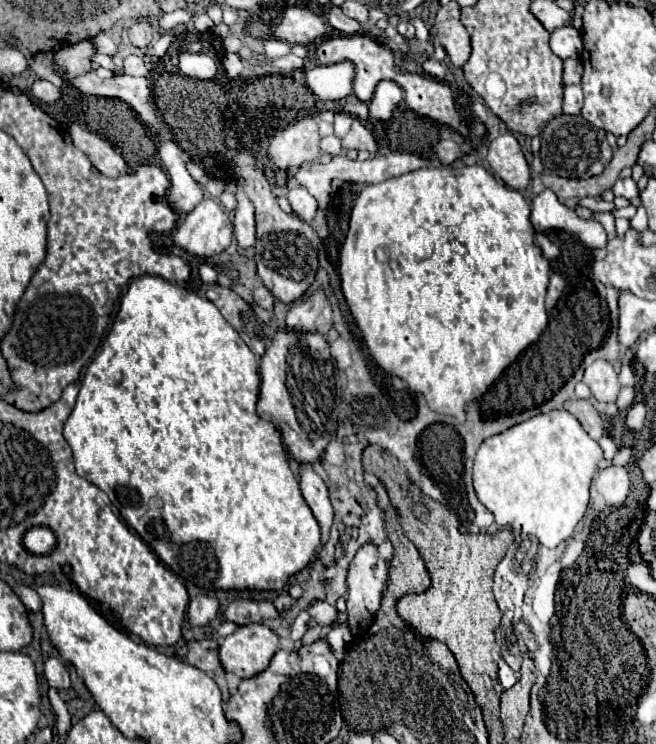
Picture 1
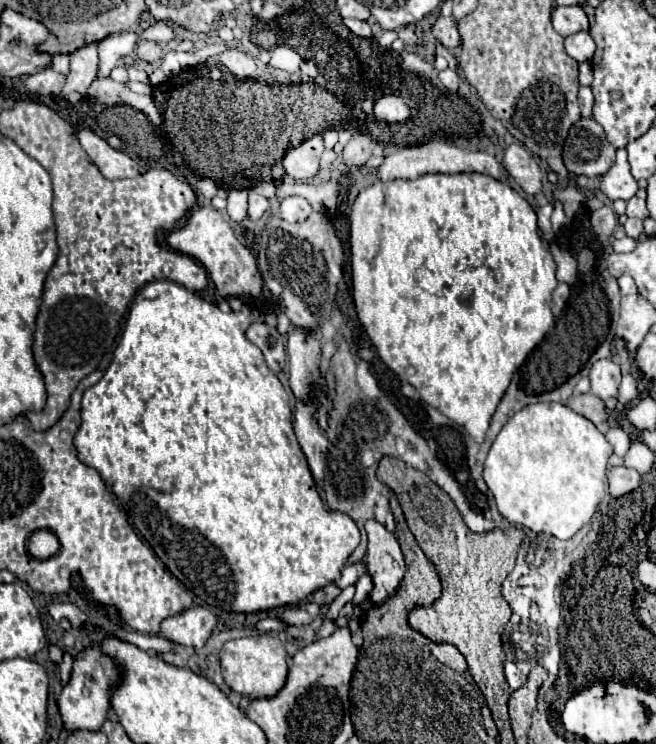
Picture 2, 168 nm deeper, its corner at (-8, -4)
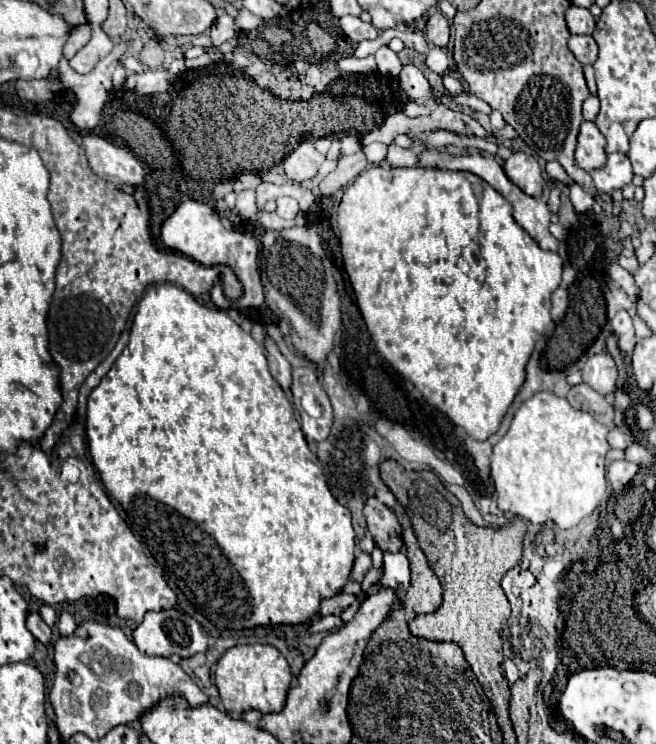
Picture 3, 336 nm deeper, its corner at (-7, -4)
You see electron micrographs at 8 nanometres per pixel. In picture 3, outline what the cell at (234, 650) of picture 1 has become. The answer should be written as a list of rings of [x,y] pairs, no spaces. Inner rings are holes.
[[[253,644],[253,646],[235,646],[227,650],[221,660],[217,662],[215,682],[221,696],[221,706],[233,714],[241,716],[249,710],[259,710],[261,714],[281,712],[287,700],[287,692],[291,688],[291,670],[283,654],[267,644]]]

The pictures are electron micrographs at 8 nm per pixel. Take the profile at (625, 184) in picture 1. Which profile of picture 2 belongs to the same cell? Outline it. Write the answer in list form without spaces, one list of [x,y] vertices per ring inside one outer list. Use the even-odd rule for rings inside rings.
[[[625,148],[616,151],[615,163],[600,180],[600,190],[608,196],[608,200],[630,200],[636,196],[638,183],[631,174]]]

